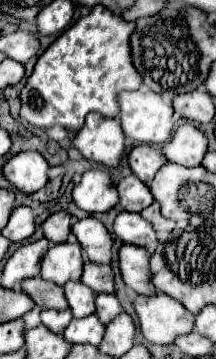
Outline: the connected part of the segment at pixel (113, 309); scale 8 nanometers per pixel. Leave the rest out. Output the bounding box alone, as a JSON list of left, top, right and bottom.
[96,293,122,325]

